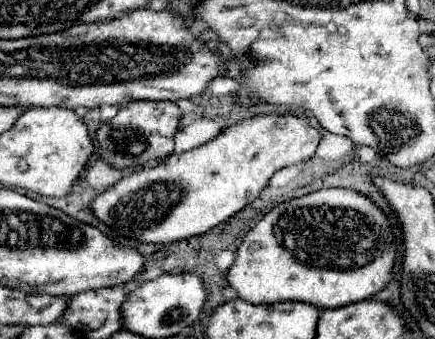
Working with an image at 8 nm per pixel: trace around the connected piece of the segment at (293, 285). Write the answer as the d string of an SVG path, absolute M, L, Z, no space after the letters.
M321 189L271 209L243 239L227 281L249 303L307 301L319 309L335 309L357 303L379 293L391 279L395 267L395 235L389 217L363 193L353 189Z

